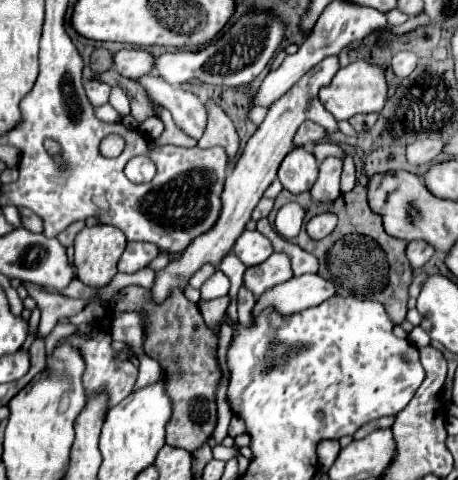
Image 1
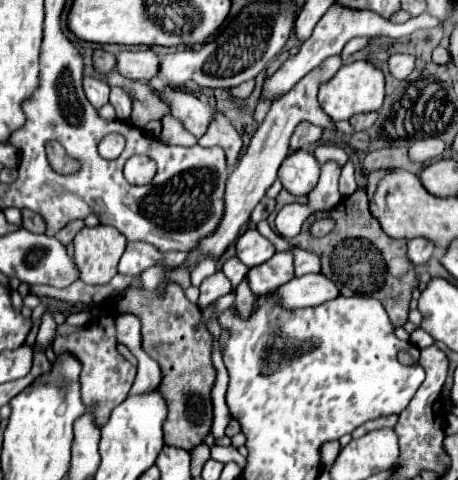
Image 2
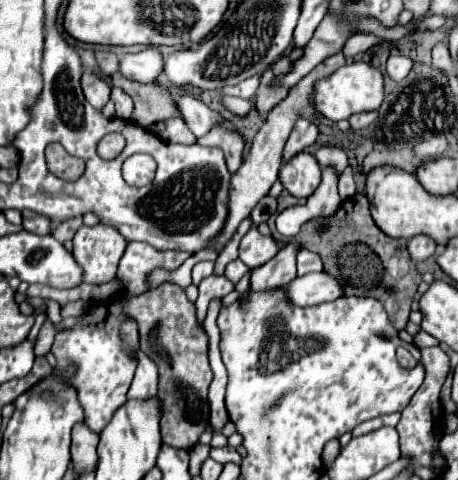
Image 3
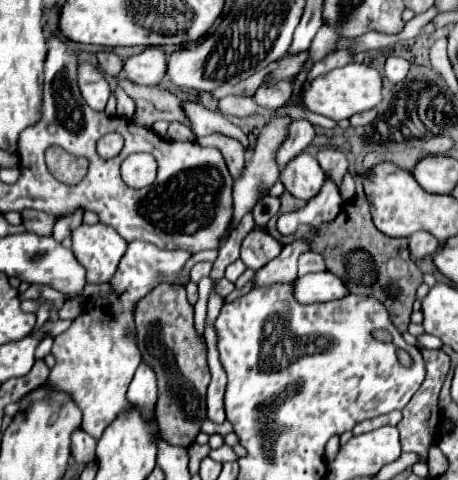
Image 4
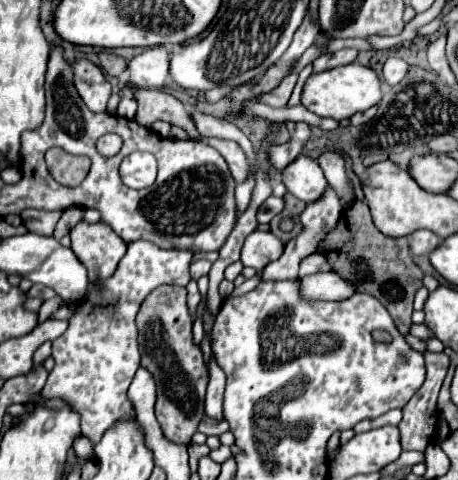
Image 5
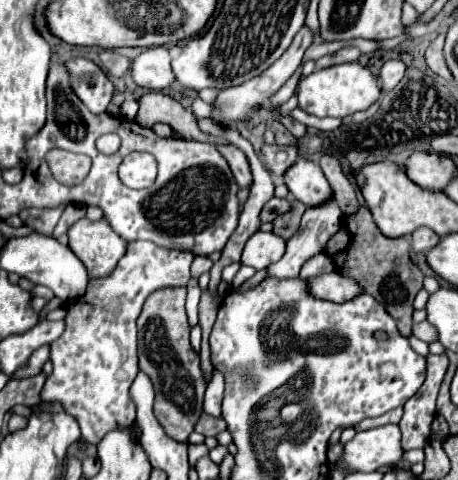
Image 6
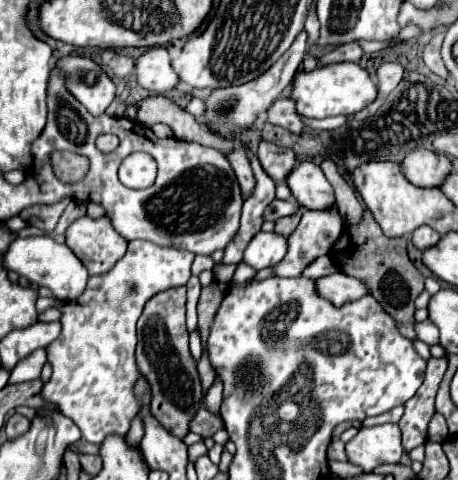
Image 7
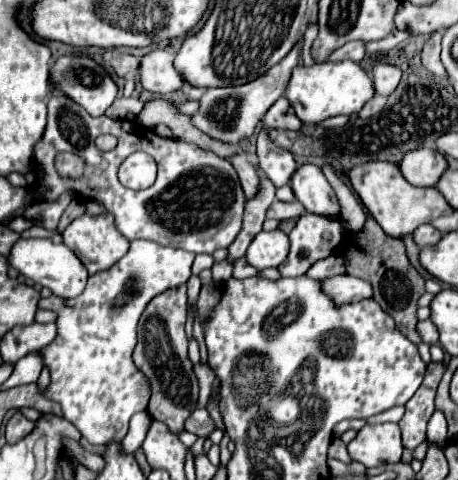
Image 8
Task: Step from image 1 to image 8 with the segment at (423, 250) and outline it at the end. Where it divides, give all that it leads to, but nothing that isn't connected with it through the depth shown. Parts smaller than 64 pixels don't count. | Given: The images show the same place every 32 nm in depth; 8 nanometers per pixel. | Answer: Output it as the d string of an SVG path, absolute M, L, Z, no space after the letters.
M422 224L420 228L416 228L412 236L414 236L416 246L420 246L420 248L432 246L432 244L436 244L436 242L442 238L442 234L440 234L436 228L432 228L430 224Z

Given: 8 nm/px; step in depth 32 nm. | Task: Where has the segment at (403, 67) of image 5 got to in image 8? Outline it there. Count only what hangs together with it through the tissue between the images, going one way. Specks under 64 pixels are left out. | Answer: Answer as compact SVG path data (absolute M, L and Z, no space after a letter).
M378 64L374 68L374 88L376 94L380 96L388 96L394 92L394 88L400 84L402 78L402 70L394 64Z

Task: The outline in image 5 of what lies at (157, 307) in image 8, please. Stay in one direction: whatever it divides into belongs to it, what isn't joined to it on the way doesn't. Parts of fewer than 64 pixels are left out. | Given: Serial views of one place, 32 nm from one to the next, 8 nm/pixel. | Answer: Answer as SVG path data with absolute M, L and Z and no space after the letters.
M164 284L152 290L144 298L144 304L140 304L136 326L142 366L154 374L158 386L156 420L170 442L188 446L204 418L204 394L210 374L202 346L194 344L192 338L192 316L186 304L186 288Z

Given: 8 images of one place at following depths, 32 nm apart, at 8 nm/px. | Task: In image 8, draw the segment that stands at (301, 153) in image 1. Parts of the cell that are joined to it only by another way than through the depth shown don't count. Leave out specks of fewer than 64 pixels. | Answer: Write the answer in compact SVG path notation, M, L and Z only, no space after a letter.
M302 164L290 178L294 196L308 212L338 216L338 200L322 170L314 164Z

